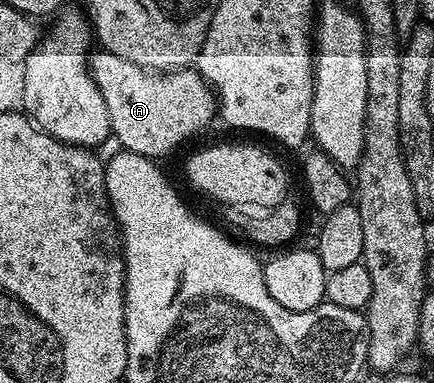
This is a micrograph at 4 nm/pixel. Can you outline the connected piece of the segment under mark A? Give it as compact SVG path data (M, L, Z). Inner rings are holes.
M104 50L90 51L87 63L107 106L112 139L117 139L124 151L162 158L175 151L184 140L191 139L200 128L207 127L213 116L215 120L217 98L201 73L192 67L179 68L176 72L151 72L119 54Z

